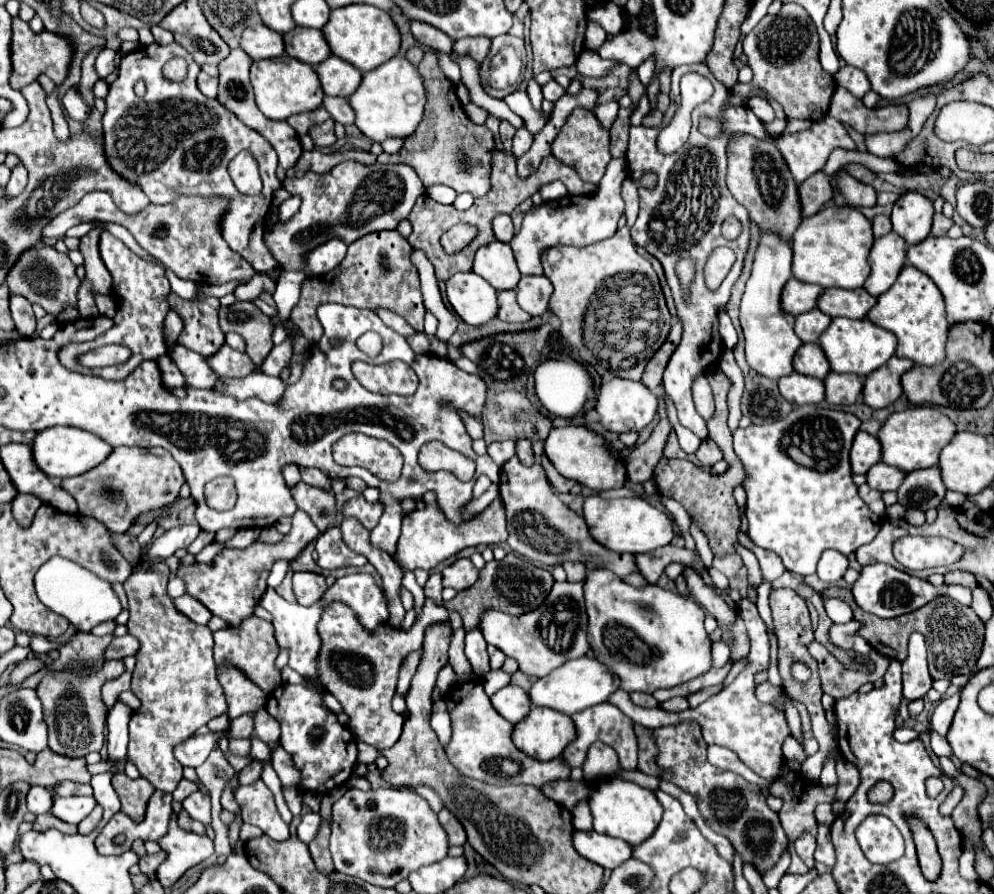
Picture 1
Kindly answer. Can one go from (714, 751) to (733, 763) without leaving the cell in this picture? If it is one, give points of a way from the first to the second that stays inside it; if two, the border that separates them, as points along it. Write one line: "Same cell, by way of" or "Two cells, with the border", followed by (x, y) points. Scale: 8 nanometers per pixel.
Same cell, by way of (731, 758)

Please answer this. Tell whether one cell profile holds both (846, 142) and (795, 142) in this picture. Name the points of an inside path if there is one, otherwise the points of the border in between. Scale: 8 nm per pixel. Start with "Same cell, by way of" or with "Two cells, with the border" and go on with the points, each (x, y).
Same cell, by way of (829, 146), (808, 150)

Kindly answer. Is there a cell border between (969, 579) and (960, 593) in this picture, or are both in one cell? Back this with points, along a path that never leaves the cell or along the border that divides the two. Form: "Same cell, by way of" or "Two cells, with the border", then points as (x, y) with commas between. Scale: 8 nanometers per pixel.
Two cells, with the border (945, 584), (962, 584), (966, 587), (969, 587), (971, 590)

